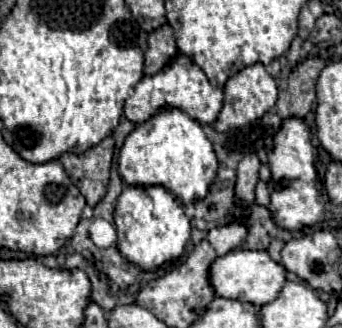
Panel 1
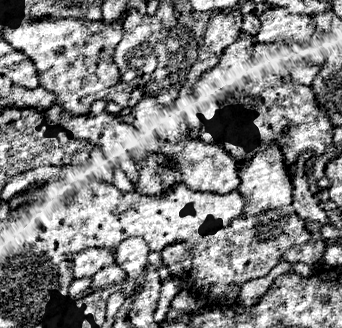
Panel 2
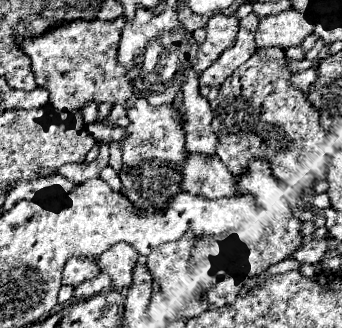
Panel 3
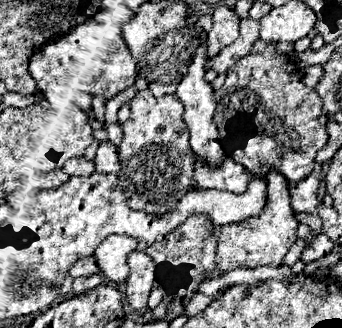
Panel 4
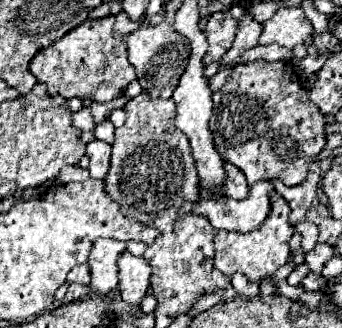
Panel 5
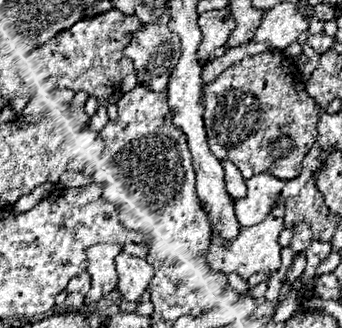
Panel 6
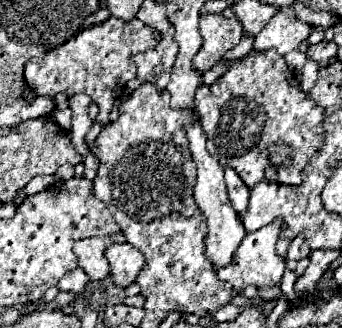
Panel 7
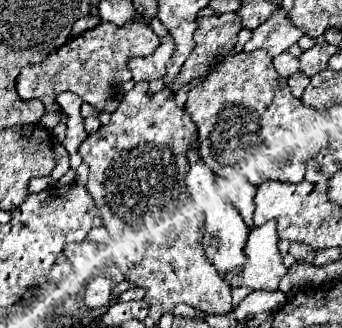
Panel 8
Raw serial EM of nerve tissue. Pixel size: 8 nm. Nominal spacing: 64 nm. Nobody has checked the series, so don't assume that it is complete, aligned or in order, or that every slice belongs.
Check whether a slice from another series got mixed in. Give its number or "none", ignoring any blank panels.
1

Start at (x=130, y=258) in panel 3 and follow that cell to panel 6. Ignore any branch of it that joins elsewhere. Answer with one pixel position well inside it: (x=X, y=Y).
(x=102, y=258)

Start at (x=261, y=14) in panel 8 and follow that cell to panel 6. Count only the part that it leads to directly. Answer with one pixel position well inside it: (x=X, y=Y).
(x=247, y=19)

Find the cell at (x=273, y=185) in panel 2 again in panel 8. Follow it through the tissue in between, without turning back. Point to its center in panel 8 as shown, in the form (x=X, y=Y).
(x=264, y=269)

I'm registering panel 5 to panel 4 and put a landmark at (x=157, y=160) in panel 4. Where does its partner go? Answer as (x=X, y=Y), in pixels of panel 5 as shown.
(x=155, y=165)

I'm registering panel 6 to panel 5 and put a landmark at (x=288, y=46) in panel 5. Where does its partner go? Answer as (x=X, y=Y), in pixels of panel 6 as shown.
(x=284, y=41)

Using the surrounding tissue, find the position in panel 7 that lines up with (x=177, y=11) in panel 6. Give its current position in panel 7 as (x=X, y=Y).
(x=181, y=16)

